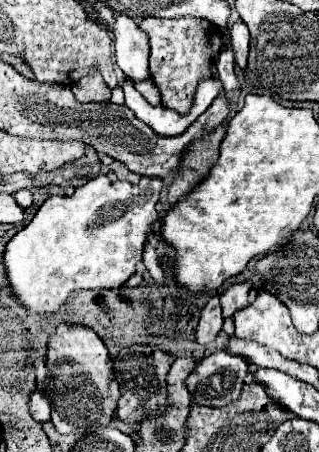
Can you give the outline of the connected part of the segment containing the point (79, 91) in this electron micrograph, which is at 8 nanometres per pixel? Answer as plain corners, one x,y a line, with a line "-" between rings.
90,71
88,77
80,79
70,89
78,101
110,101
110,93
112,93
106,87
106,83
102,83
98,71

